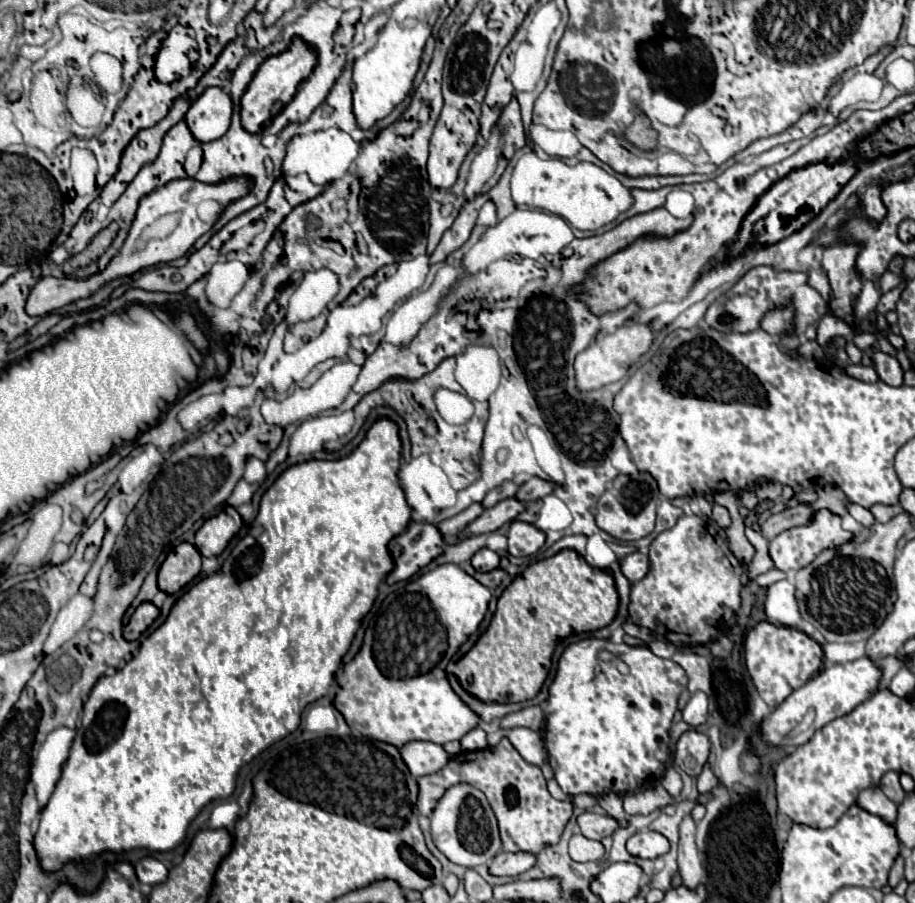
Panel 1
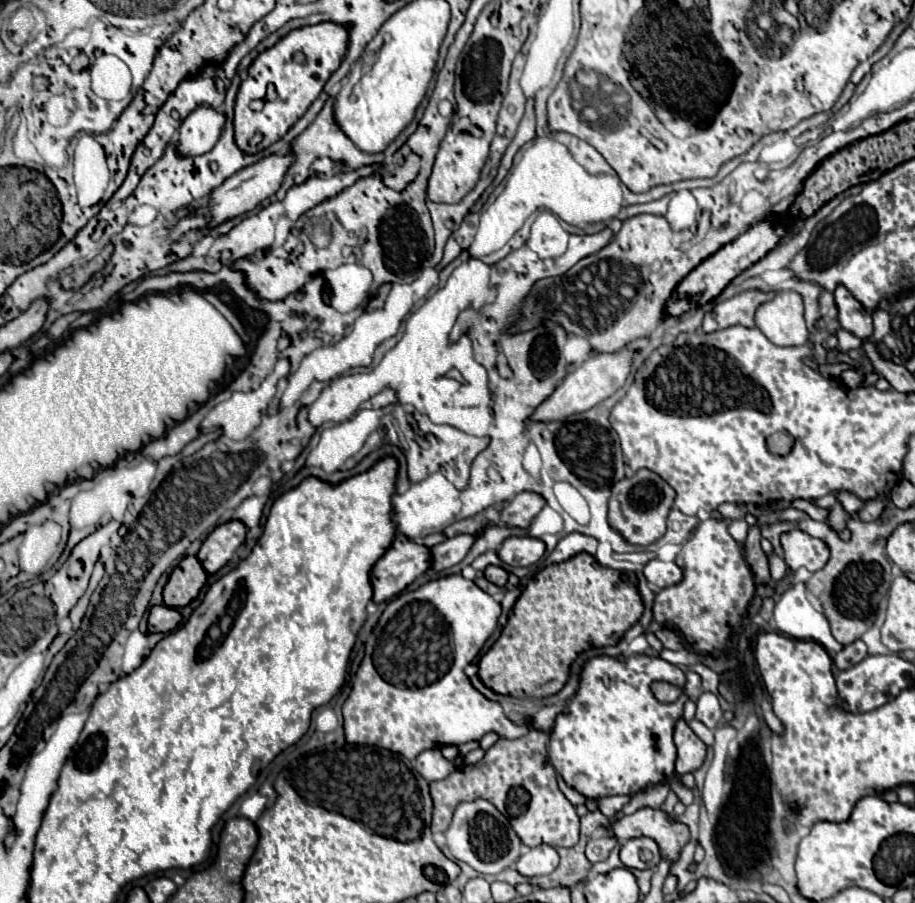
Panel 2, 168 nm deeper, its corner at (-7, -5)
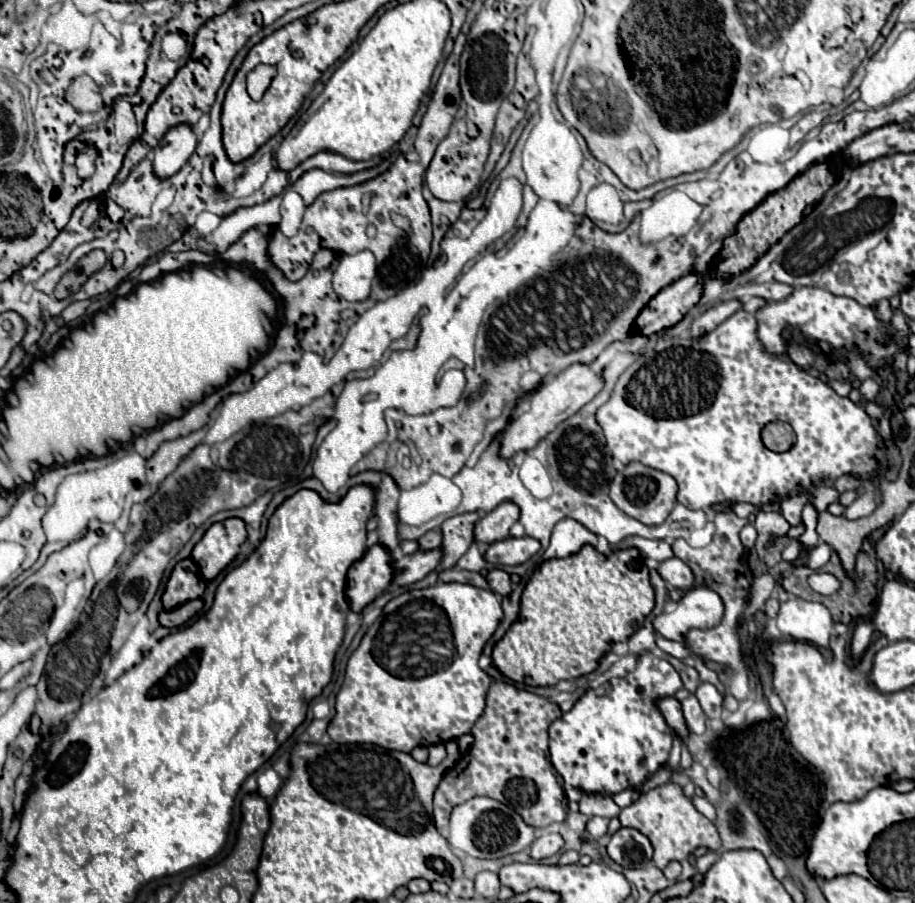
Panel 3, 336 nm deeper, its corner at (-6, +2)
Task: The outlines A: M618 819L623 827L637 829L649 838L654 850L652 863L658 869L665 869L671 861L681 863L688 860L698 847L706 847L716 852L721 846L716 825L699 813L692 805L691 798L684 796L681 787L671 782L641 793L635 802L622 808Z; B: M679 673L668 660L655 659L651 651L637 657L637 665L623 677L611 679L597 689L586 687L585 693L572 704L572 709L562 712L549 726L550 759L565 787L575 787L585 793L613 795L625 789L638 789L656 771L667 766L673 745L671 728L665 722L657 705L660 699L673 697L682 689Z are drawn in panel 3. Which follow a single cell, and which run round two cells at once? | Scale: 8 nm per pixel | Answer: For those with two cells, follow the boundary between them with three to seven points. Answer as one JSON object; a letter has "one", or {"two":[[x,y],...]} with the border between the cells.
{"A":"one","B":"one"}

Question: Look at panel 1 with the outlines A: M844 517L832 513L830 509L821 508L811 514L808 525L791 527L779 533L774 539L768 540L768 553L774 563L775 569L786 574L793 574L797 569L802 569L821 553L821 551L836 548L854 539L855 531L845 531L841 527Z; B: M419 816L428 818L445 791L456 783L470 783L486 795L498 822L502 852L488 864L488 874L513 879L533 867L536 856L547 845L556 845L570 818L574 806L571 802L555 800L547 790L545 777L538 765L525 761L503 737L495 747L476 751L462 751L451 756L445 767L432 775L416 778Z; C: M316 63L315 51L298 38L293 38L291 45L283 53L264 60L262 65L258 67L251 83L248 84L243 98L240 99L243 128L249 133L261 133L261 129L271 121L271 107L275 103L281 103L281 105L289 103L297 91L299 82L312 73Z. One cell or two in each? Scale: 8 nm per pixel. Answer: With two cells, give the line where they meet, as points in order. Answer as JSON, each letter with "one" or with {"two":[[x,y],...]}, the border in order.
{"A":"one","B":{"two":[[502,852],[514,853],[523,851],[535,856]]},"C":"one"}

